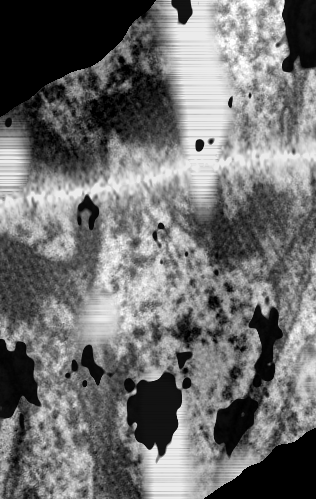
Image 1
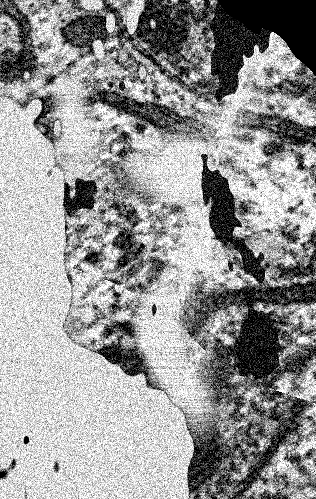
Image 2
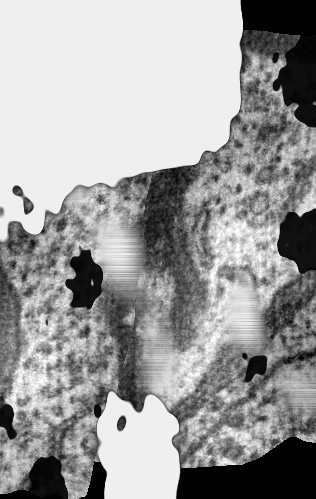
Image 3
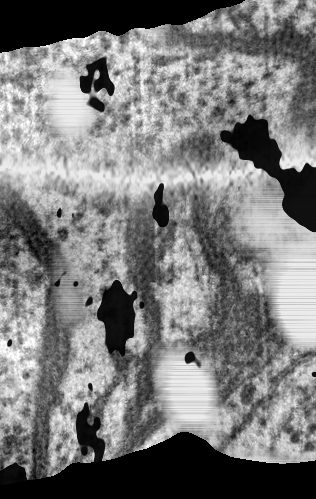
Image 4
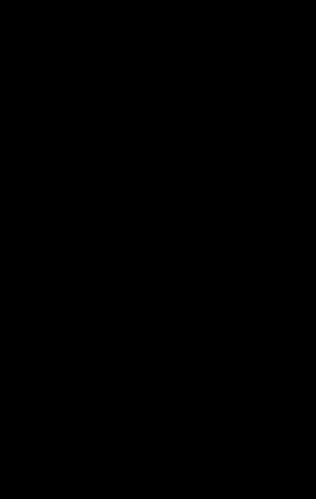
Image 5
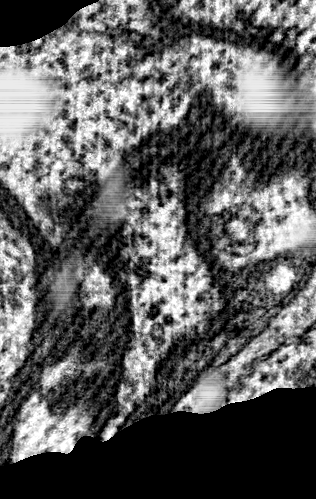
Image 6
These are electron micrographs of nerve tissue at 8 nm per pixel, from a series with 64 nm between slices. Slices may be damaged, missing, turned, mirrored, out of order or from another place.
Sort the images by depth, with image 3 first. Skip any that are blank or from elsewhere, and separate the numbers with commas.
3, 4, 6, 1, 2

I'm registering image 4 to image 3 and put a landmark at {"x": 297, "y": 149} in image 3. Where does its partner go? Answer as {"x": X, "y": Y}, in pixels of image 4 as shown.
{"x": 284, "y": 132}

